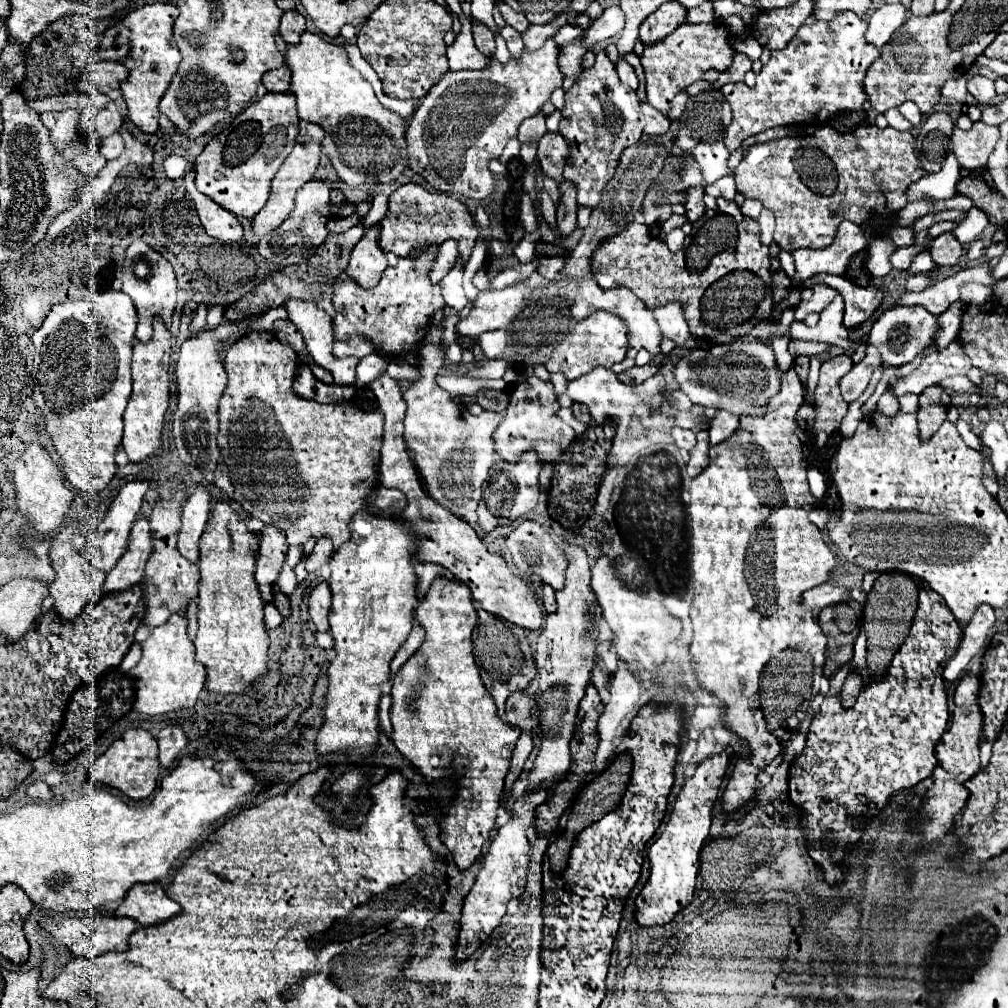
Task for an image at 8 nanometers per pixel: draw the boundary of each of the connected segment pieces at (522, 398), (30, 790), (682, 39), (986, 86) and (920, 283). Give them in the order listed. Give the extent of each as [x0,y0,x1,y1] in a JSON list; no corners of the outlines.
[[493,377,577,461],[27,781,53,801],[641,21,733,117],[969,75,995,103],[905,265,939,293]]

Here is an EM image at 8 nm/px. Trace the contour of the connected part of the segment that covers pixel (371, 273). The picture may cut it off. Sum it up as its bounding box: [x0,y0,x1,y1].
[347,223,387,289]

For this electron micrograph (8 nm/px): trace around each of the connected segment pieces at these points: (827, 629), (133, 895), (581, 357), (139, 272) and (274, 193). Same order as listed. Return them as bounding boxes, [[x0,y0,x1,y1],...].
[[819,605,859,677],[115,883,181,925],[545,311,627,379],[123,237,177,341],[253,121,325,235]]

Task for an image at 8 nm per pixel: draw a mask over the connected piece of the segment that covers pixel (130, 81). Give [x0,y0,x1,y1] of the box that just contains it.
[121,3,181,133]

